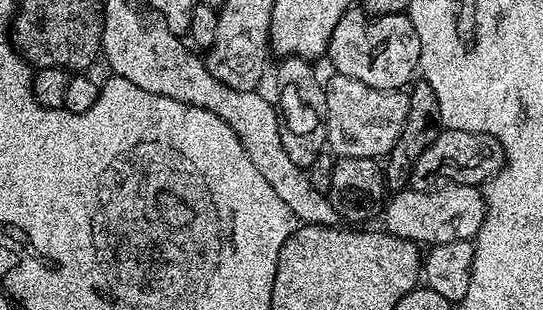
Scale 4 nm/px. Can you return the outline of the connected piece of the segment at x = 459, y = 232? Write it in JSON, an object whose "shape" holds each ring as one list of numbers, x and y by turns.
{"shape":[[444,183,430,190,408,186,398,189,392,196,395,197,386,201,381,212,382,227,392,236,411,240,420,246,434,246,441,242,458,240,474,241,475,235,483,227,483,216,487,212,483,193,474,184]]}

